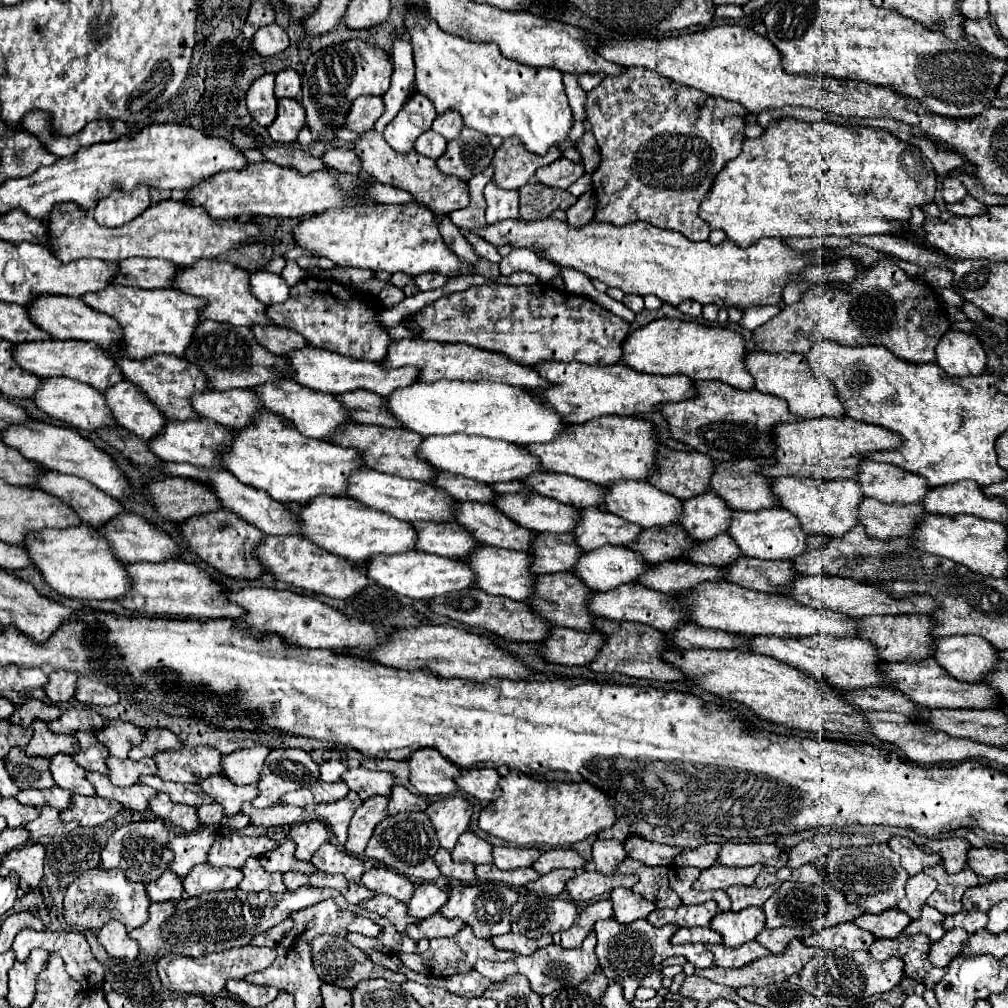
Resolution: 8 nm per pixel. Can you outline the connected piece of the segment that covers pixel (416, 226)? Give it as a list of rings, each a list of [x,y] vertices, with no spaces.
[[[416,200],[406,204],[368,204],[328,210],[302,220],[294,228],[294,238],[302,248],[330,258],[338,266],[354,266],[372,272],[384,270],[390,274],[404,272],[412,278],[426,272],[436,272],[446,278],[484,274],[488,280],[496,280],[500,276],[498,264],[486,258],[478,258],[476,264],[458,258],[444,242],[436,214]]]

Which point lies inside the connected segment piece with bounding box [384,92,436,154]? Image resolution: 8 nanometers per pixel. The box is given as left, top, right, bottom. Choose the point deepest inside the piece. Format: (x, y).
(417, 115)

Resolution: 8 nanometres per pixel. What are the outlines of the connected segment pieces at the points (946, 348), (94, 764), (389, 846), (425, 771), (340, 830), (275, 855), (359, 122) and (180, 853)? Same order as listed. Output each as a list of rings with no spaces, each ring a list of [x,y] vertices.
[[[948,330],[936,346],[936,362],[948,376],[980,376],[986,370],[986,354],[972,334]]]
[[[76,732],[74,734],[76,740],[80,742],[80,752],[76,756],[72,756],[82,768],[86,768],[88,772],[100,772],[100,774],[108,774],[108,748],[104,748],[94,732]]]
[[[400,812],[396,816],[388,816],[380,826],[376,826],[376,832],[370,838],[364,854],[406,878],[434,882],[440,878],[440,870],[434,864],[434,854],[438,848],[440,844],[436,830],[424,812]]]
[[[422,748],[408,758],[410,782],[422,796],[450,796],[458,790],[454,778],[462,774],[456,764],[440,756],[434,748]]]
[[[348,792],[346,798],[336,800],[332,804],[318,804],[314,808],[314,814],[318,820],[326,822],[328,826],[332,826],[332,832],[336,834],[338,842],[344,844],[348,840],[348,824],[354,816],[354,812],[364,804],[364,800],[360,796],[356,796],[356,792]]]
[[[286,840],[284,844],[280,844],[276,850],[270,850],[266,854],[260,856],[260,864],[266,872],[288,872],[288,870],[296,870],[302,874],[312,874],[316,872],[316,866],[312,862],[300,862],[294,858],[294,842]]]
[[[360,96],[350,112],[348,112],[348,120],[346,120],[346,128],[356,130],[356,132],[368,132],[372,130],[374,122],[384,114],[384,100],[382,98],[374,98],[374,96]]]
[[[200,828],[190,834],[174,836],[168,842],[168,848],[174,852],[174,860],[170,862],[170,870],[176,872],[180,878],[184,878],[194,866],[206,864],[208,852],[214,844],[214,830],[212,828]]]

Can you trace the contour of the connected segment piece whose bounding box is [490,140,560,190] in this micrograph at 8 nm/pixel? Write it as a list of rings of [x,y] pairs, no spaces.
[[[504,140],[500,148],[496,148],[490,164],[490,168],[494,170],[492,182],[504,190],[518,190],[520,186],[530,182],[536,168],[546,166],[556,158],[560,158],[558,148],[552,148],[548,156],[532,156],[530,152],[524,152],[524,148],[520,148],[518,140]]]

